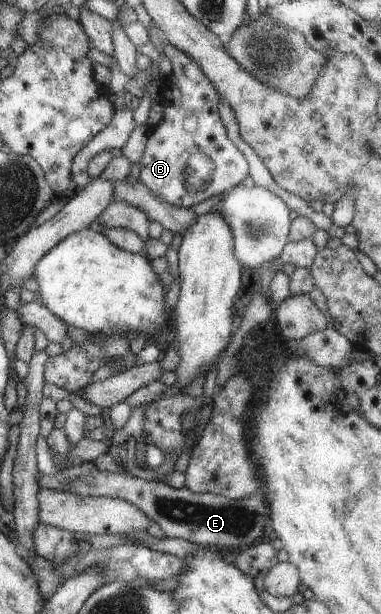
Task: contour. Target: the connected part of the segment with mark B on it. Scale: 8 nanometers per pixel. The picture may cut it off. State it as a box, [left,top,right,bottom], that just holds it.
[138,40,247,208]

